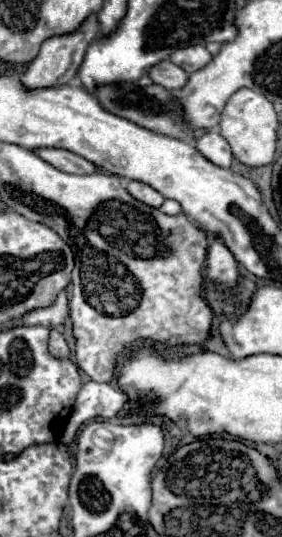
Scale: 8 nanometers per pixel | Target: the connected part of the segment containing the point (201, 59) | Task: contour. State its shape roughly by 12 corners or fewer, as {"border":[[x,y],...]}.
{"border":[[205,46],[179,48],[171,62],[189,74],[205,66],[211,56]]}

